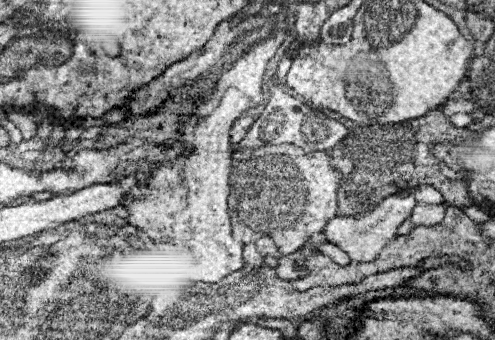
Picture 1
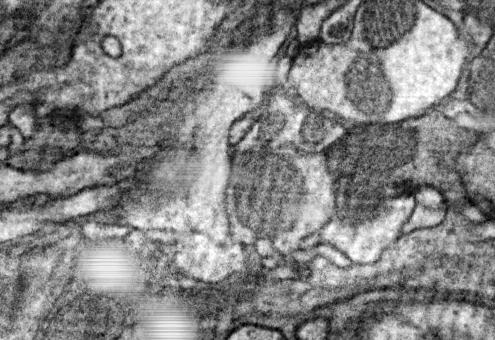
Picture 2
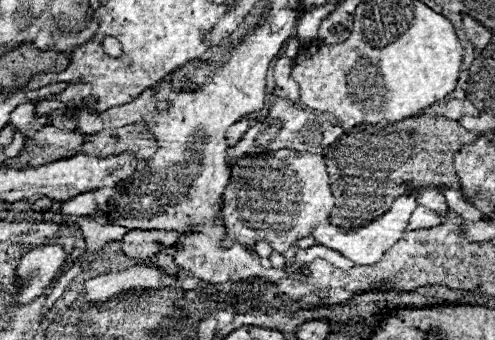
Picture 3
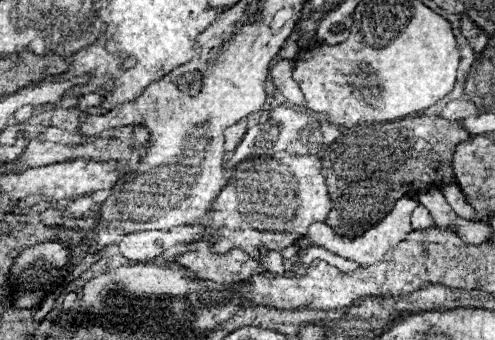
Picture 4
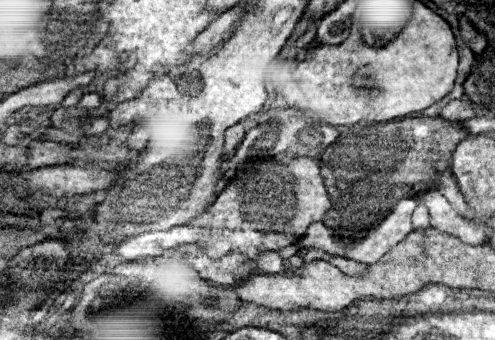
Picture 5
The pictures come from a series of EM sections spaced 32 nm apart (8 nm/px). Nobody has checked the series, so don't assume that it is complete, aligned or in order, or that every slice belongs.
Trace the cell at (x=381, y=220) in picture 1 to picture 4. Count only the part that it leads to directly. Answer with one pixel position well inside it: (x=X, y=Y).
(x=367, y=250)

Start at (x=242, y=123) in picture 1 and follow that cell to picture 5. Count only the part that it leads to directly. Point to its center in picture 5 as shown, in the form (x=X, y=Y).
(x=234, y=136)

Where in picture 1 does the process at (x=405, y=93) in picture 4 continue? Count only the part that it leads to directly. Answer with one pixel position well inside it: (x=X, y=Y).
(x=405, y=58)

